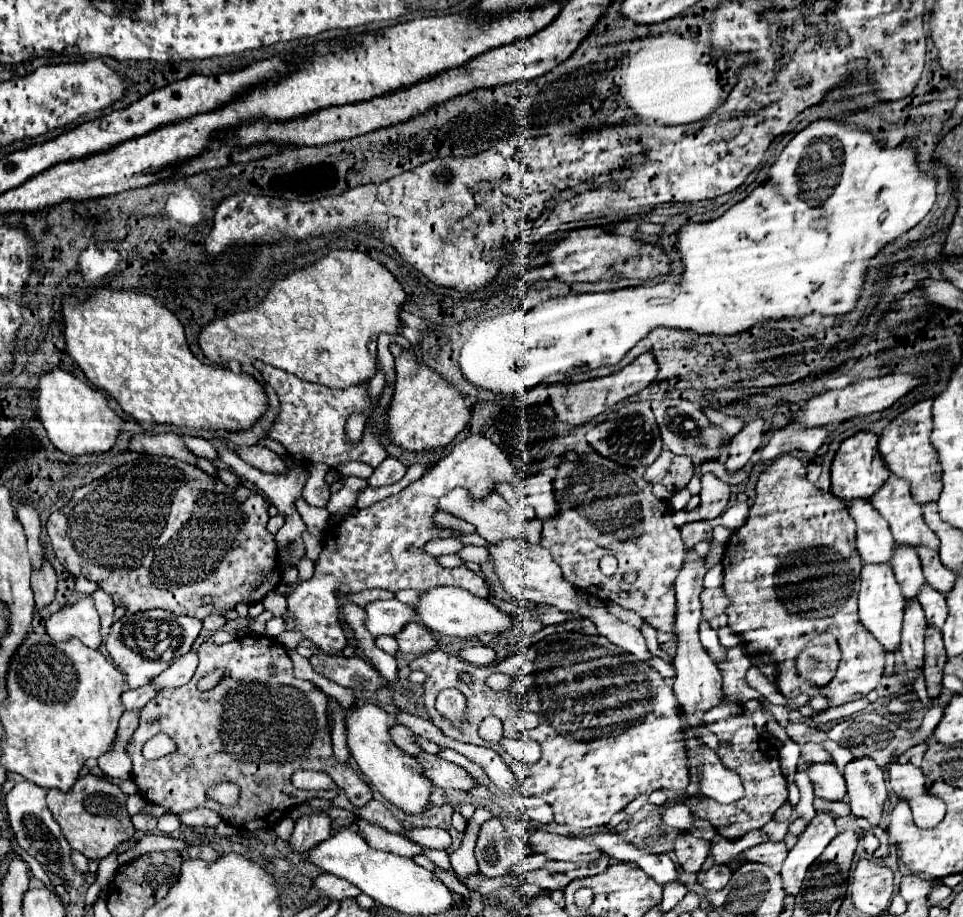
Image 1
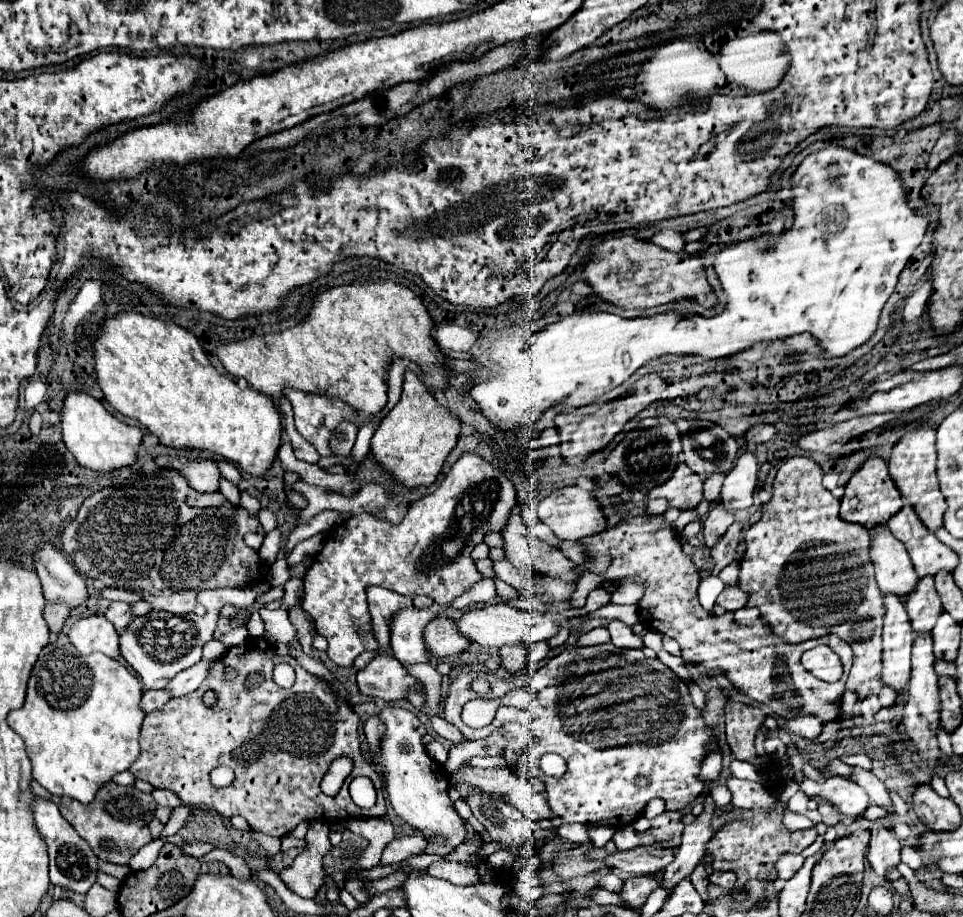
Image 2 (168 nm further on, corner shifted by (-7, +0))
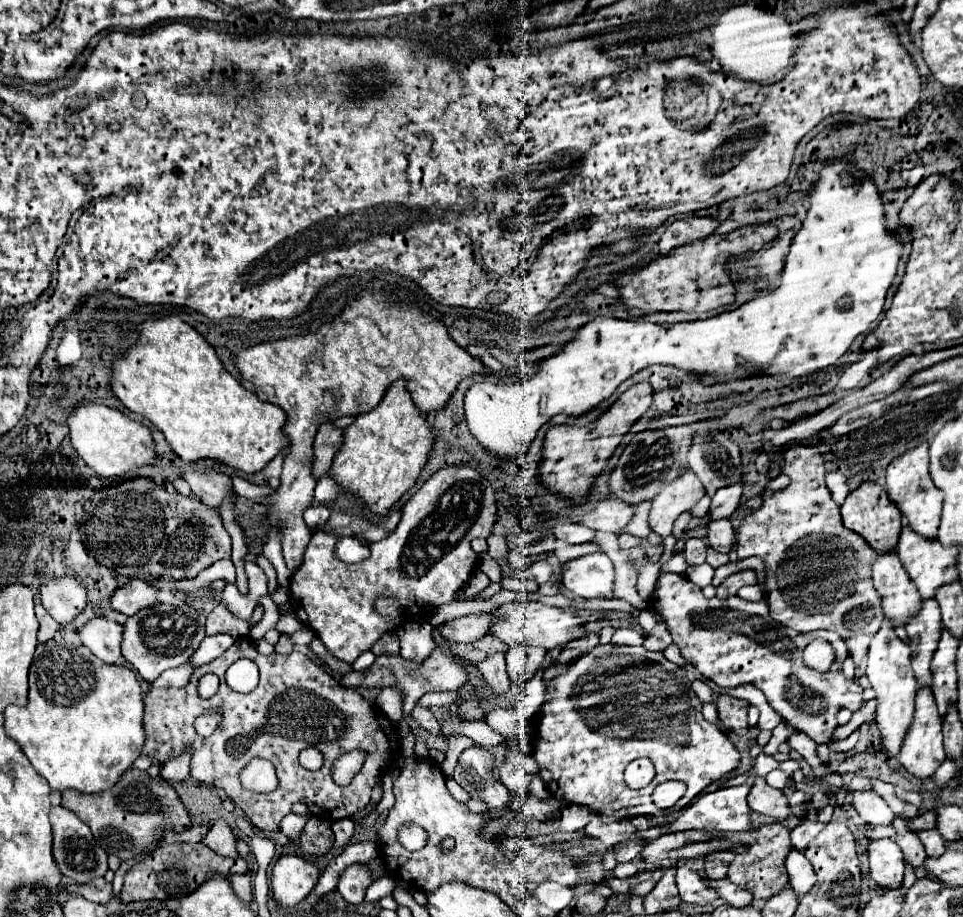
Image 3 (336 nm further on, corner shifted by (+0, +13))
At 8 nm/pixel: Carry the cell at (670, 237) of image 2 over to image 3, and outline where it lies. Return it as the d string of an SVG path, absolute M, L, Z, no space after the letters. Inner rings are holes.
M685 217L671 223L659 241L661 255L669 255L677 247L709 237L711 233L715 233L719 225L721 223L713 217Z

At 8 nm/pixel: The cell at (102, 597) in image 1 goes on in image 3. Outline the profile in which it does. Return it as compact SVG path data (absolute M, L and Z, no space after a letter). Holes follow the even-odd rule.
M131 579L127 585L113 593L111 607L125 615L135 615L141 609L155 607L159 603L159 589L147 579Z

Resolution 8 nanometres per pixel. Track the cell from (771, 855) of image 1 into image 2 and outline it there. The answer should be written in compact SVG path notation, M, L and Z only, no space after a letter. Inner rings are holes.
M782 854L780 860L778 860L778 864L776 864L778 878L788 880L802 866L802 862L804 862L804 858L800 854Z

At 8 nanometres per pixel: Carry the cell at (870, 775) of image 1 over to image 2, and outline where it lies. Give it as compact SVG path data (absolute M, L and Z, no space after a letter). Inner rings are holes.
M884 826L872 828L868 862L880 878L886 878L888 868L896 868L896 864L900 862L900 850L902 850L902 844L888 828Z

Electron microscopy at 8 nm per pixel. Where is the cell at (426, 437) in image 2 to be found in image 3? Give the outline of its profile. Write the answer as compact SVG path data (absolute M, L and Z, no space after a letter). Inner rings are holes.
M399 379L373 411L357 415L343 431L343 443L333 457L329 477L335 479L341 489L363 499L371 513L383 517L401 495L413 487L427 463L431 445L433 429L427 419L419 415L409 391L405 389L405 381Z

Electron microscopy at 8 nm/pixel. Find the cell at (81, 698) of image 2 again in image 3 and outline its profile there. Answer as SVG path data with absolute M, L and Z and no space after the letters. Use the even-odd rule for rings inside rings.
M63 635L63 639L53 639L47 645L43 643L37 647L29 669L29 703L27 707L7 707L5 733L21 747L33 769L47 779L53 791L107 791L133 767L133 761L143 751L143 697L137 675L127 667L99 661L99 657L77 641L77 635Z

